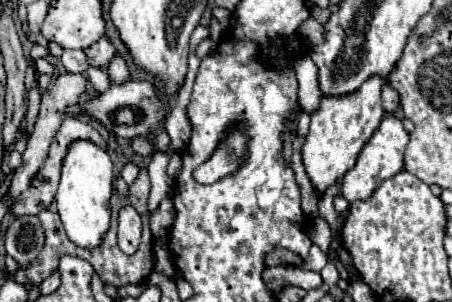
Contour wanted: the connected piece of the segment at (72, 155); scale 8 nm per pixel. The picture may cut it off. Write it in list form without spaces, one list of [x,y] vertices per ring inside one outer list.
[[[74,141],[66,153],[66,159],[62,165],[62,179],[60,179],[58,193],[56,193],[58,215],[60,215],[64,231],[72,243],[76,243],[78,247],[84,247],[84,249],[94,249],[102,243],[104,233],[110,229],[112,191],[114,191],[114,165],[112,165],[108,153],[104,149],[100,149],[98,145],[94,145],[92,141]]]

